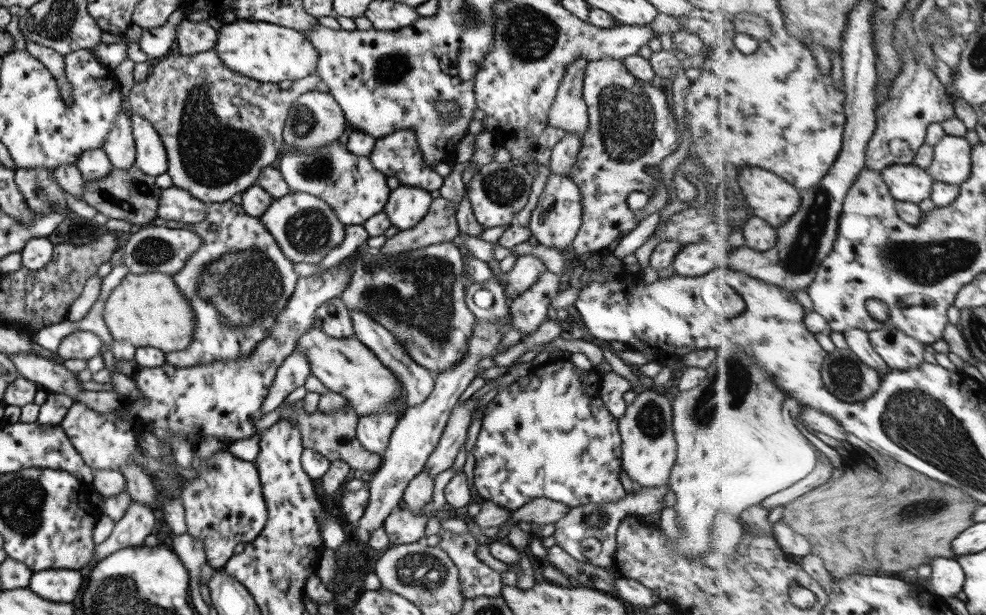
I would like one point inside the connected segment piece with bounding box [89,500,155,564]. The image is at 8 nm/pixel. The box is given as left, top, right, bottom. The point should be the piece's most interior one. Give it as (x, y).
(129, 531)

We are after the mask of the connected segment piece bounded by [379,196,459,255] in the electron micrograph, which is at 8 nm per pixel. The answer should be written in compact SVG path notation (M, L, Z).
M439 196L431 199L427 213L415 226L386 238L379 251L387 255L403 254L431 244L451 242L458 232L453 204Z

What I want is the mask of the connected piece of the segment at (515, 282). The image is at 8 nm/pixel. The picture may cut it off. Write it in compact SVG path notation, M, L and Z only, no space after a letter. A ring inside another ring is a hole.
M536 253L533 255L516 256L515 264L509 272L504 272L500 275L500 282L503 288L503 295L505 296L507 306L509 309L509 302L519 297L519 294L527 291L539 276L542 276L547 268L543 262L543 258L536 258Z

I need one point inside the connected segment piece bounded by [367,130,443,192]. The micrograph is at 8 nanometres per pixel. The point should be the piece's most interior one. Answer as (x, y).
(397, 154)

